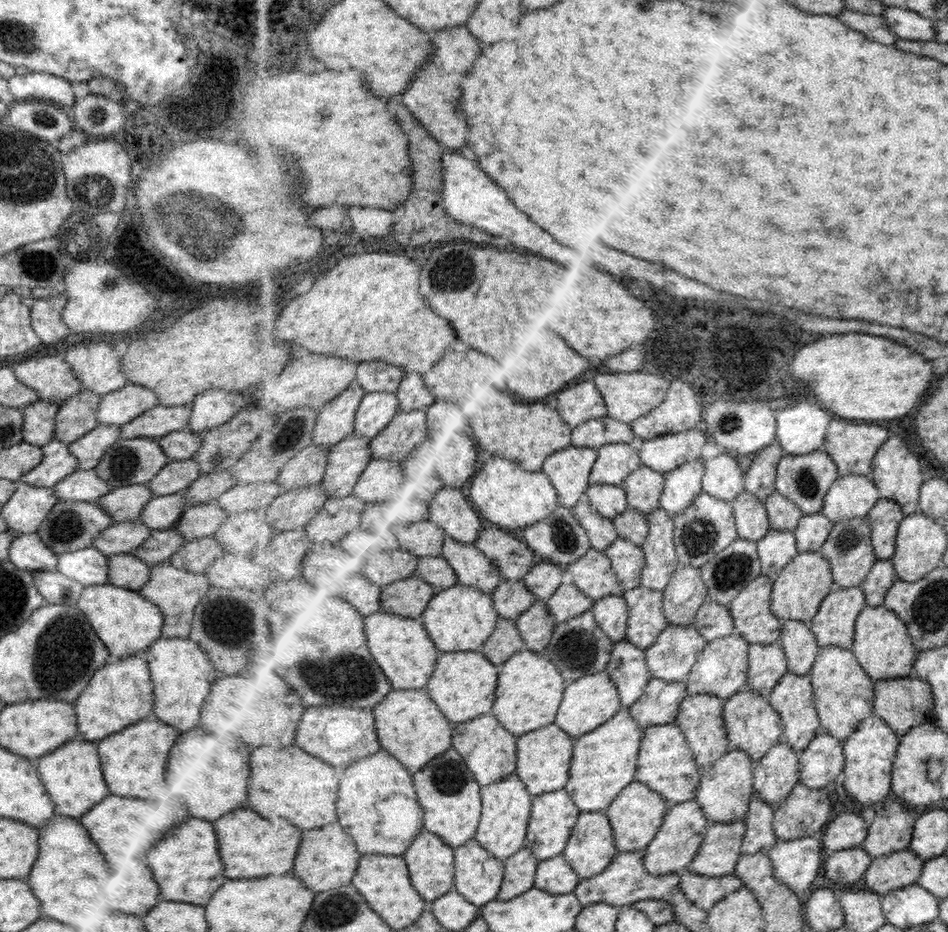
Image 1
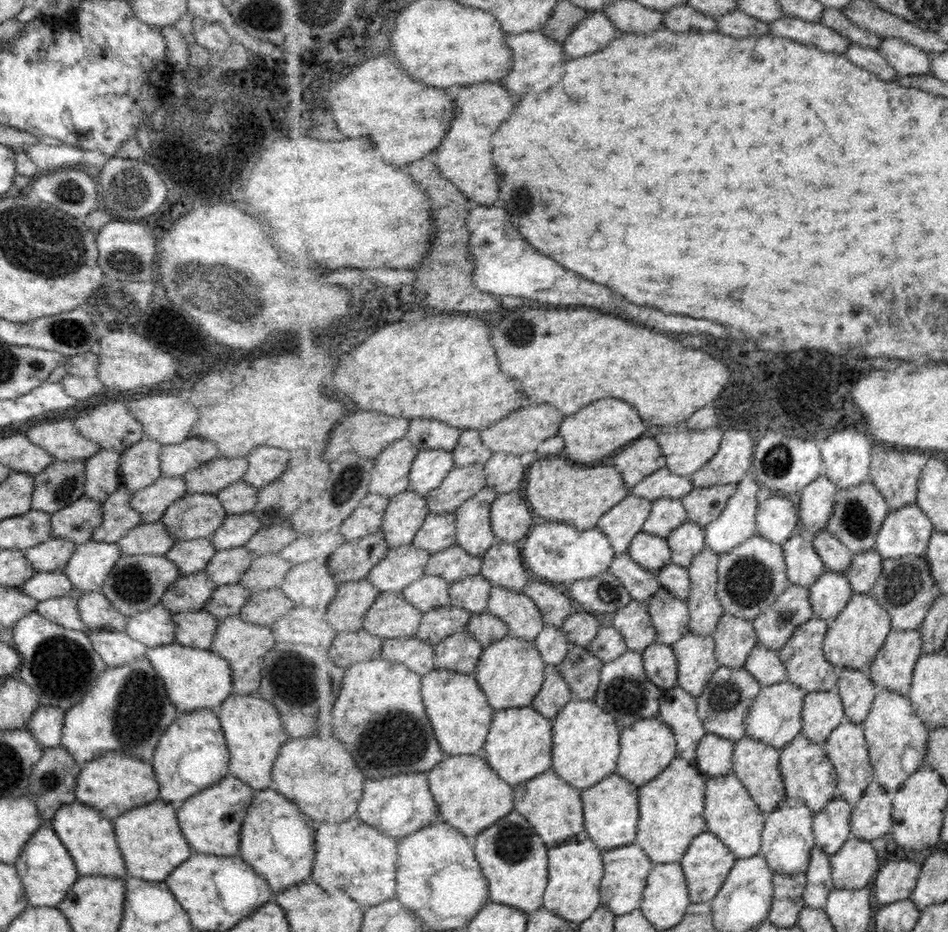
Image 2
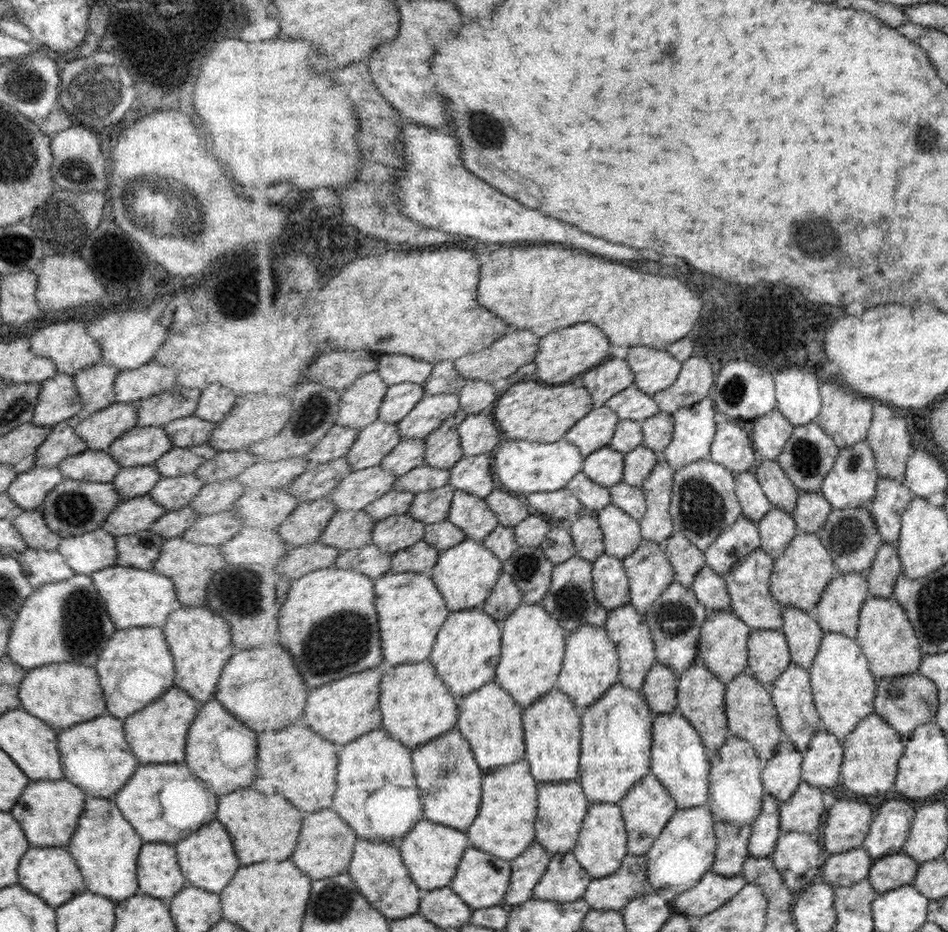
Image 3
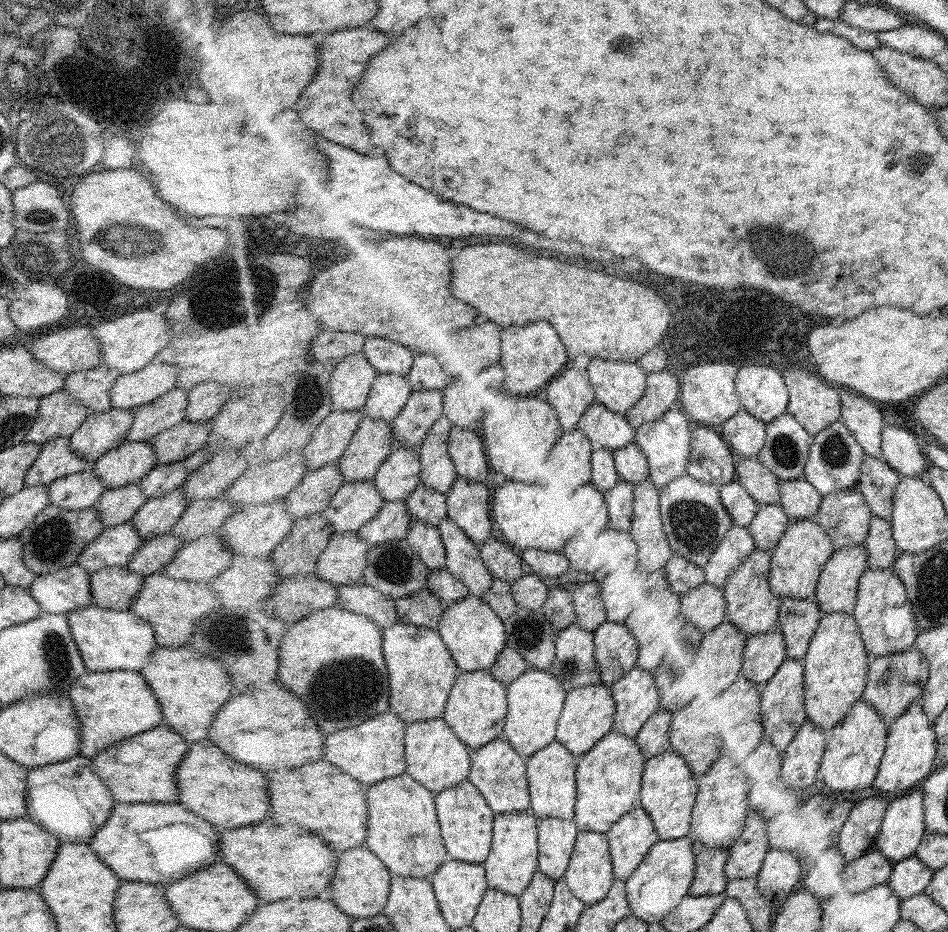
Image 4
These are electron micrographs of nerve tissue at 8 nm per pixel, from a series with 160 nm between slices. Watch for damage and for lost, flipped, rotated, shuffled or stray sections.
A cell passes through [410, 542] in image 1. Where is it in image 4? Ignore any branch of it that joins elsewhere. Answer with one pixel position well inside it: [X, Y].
[428, 541]

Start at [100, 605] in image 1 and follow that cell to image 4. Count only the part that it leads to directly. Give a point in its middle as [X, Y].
[111, 642]

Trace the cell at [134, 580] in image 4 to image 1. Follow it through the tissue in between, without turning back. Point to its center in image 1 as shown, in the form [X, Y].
[125, 571]

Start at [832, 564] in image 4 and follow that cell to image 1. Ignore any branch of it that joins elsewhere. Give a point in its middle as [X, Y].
[835, 626]

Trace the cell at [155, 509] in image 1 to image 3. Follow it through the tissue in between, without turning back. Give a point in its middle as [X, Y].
[173, 493]

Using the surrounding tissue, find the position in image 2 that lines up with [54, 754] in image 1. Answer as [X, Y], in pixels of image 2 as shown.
[131, 820]

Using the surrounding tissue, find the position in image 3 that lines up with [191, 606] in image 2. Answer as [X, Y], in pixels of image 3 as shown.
[128, 535]

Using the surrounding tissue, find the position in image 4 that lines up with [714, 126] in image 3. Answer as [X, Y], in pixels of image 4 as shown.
[688, 133]

